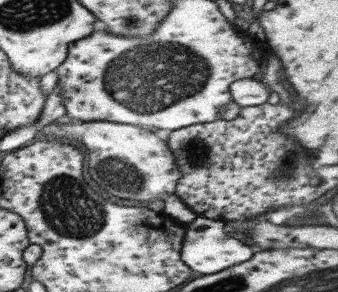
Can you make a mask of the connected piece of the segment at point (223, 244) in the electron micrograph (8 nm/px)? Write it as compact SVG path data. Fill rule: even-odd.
M197 216L191 224L185 226L185 240L181 244L181 262L199 274L215 274L223 268L229 268L233 264L249 260L253 250L245 244L241 244L235 238L227 238L223 232L223 224L215 222L205 216Z

